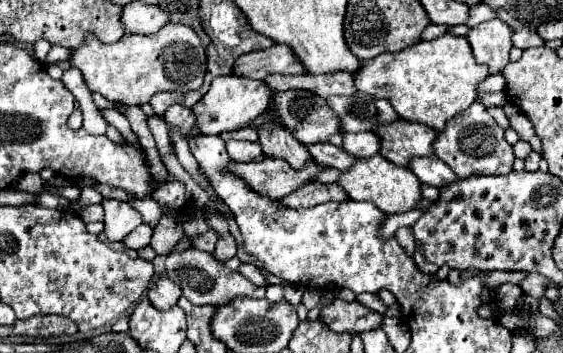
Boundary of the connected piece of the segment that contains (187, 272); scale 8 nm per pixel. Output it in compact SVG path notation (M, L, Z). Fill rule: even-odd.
M188 249L184 253L170 251L170 255L166 257L166 273L182 289L184 297L194 305L222 307L222 303L232 303L232 299L238 297L262 299L266 291L264 287L256 287L254 283L250 283L242 273L228 269L224 263L218 263L210 253L198 249Z

